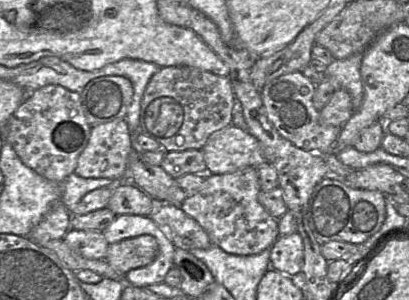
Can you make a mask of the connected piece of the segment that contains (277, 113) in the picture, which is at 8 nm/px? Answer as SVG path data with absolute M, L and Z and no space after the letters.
M301 72L284 74L267 83L261 90L267 117L277 132L294 146L307 152L326 155L331 152L341 127L325 125L313 104L316 85Z

